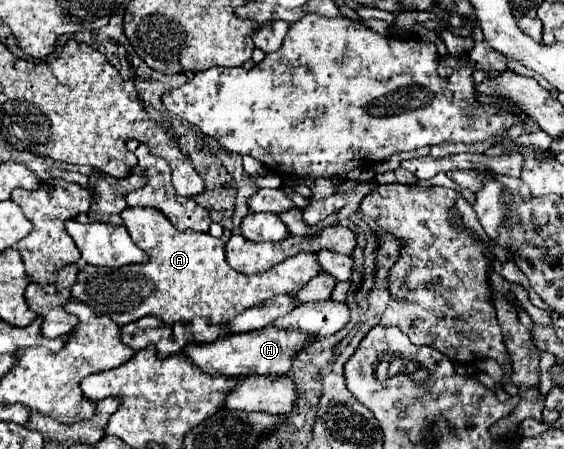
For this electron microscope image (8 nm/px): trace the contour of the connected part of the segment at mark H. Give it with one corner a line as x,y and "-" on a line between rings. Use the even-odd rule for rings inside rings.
264,327
258,331
236,333
214,343
190,345
184,355
190,357
204,373
210,375
230,375
230,377
246,377
246,375
286,375
292,369
292,359
300,353
314,337
302,335
292,329

